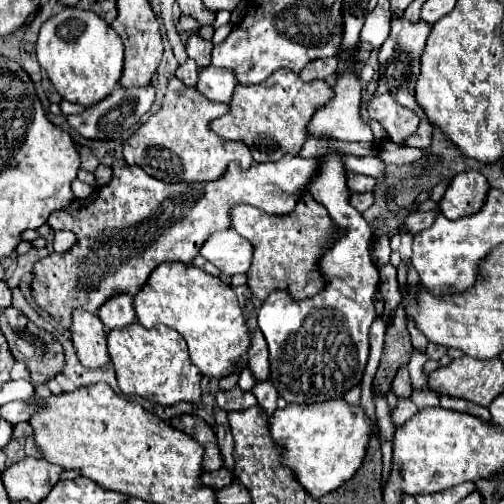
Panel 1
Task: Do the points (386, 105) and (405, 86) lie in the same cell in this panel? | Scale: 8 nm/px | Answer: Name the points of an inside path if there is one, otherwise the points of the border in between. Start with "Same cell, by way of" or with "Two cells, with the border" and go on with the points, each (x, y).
Two cells, with the border (397, 97), (399, 104), (411, 108), (419, 117), (417, 132), (406, 139), (405, 146)

